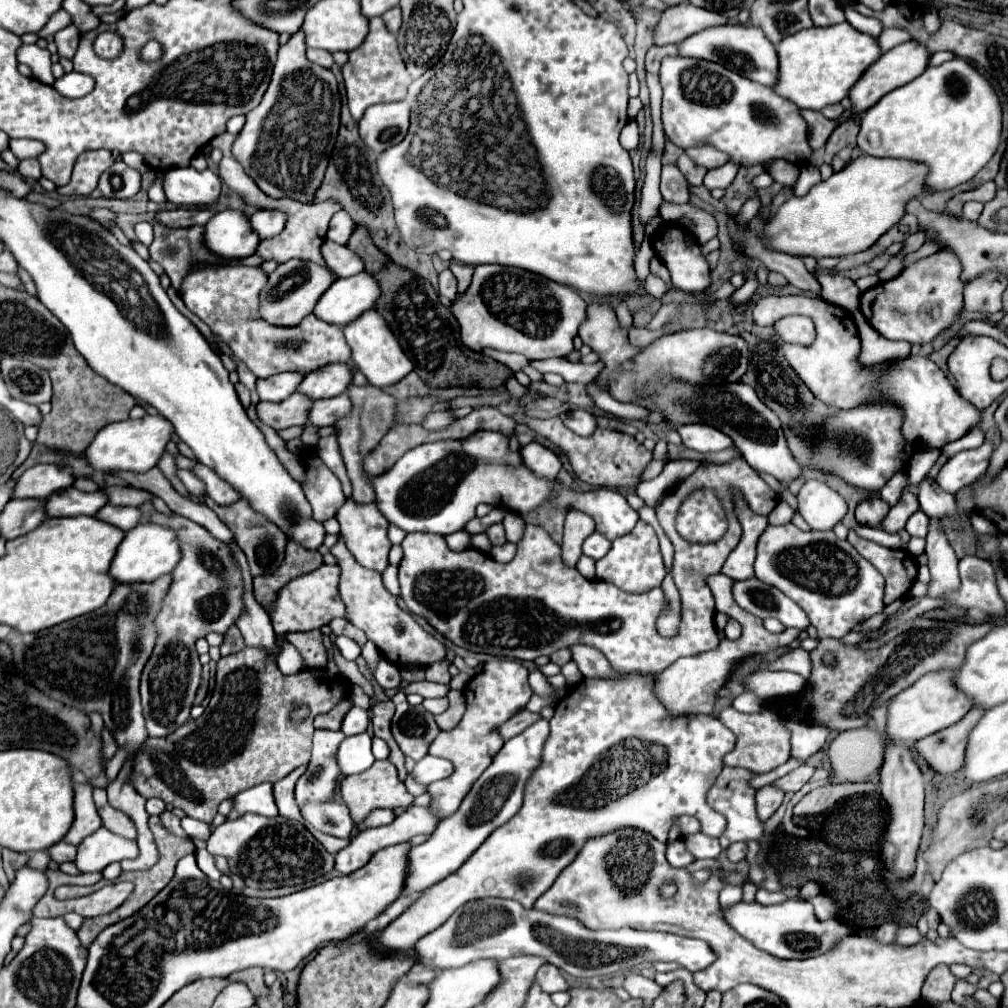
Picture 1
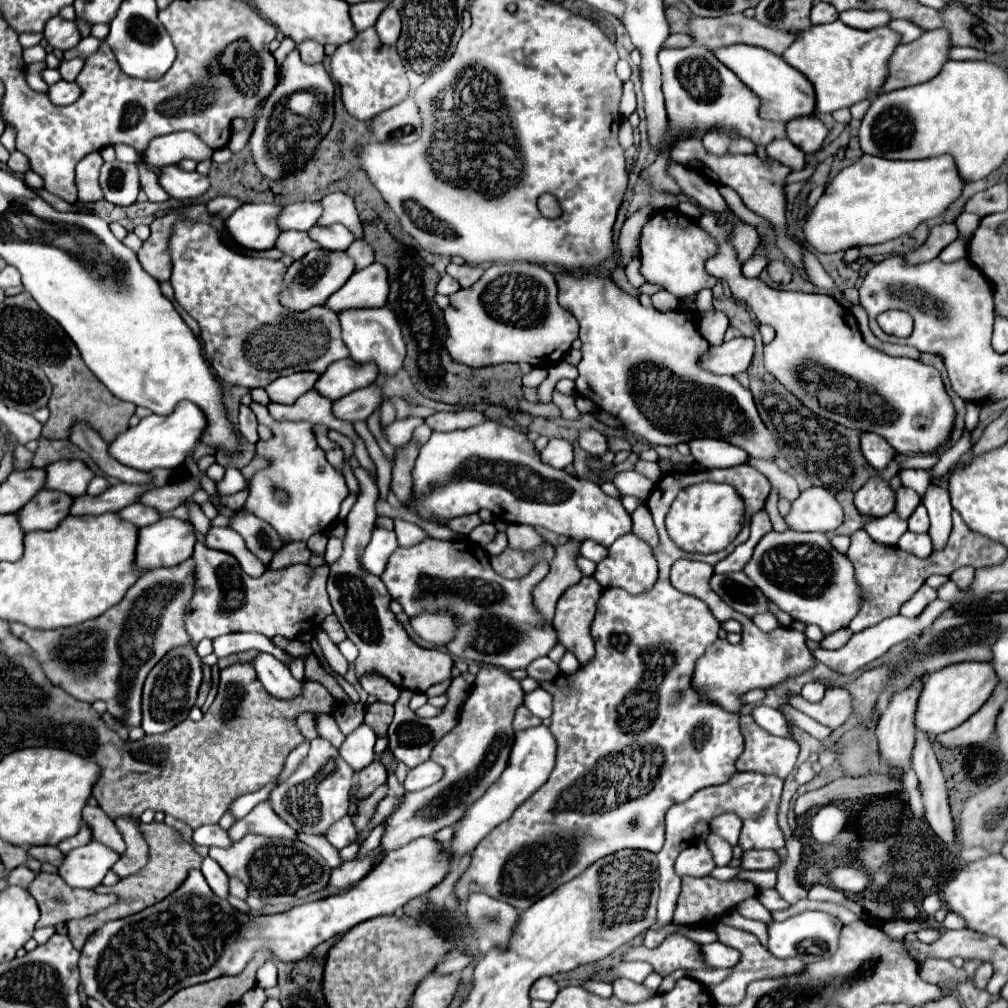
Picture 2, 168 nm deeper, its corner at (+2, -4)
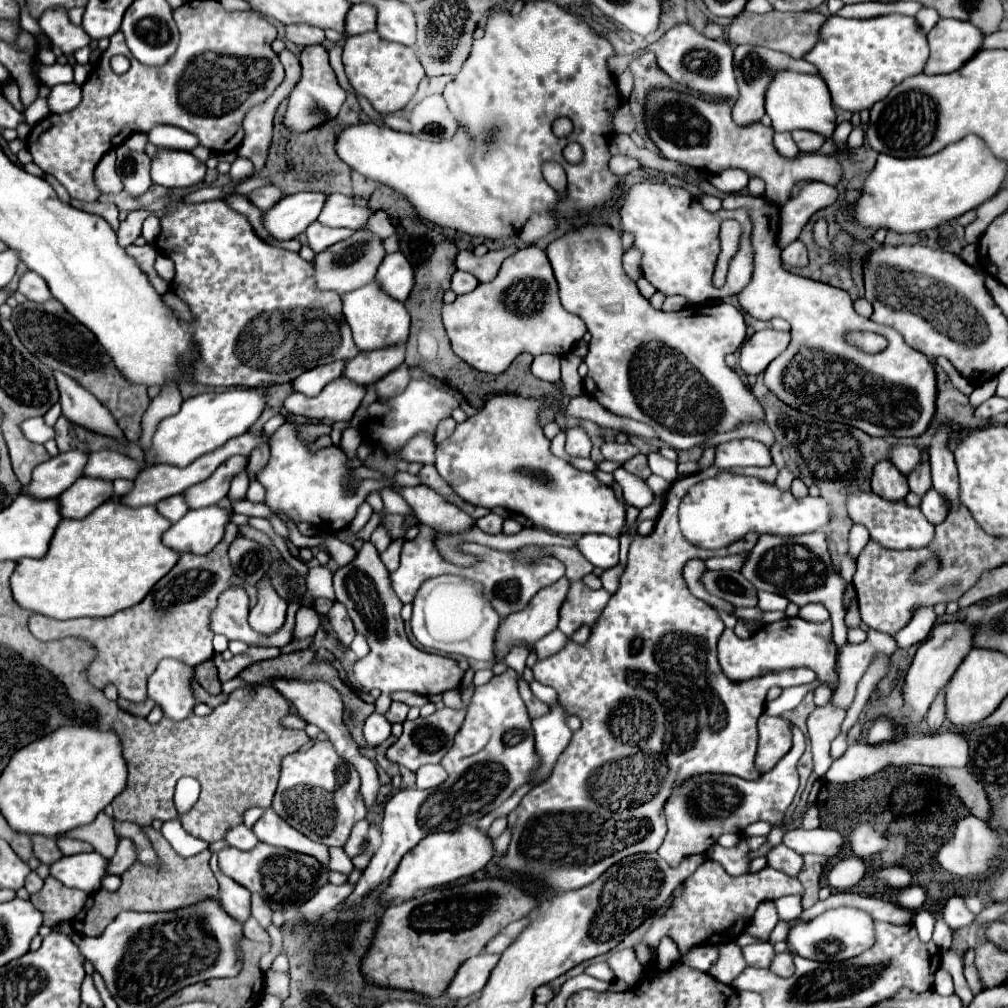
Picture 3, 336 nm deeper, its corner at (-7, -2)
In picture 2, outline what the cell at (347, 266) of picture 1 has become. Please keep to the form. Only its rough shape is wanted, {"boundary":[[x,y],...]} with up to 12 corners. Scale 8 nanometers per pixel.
{"boundary":[[354,240],[348,254],[356,270],[374,262],[372,248],[364,240]]}

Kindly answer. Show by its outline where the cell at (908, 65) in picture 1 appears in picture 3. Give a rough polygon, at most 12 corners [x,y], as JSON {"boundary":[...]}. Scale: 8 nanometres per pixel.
{"boundary":[[939,20],[927,34],[923,74],[959,70],[983,42],[961,20]]}

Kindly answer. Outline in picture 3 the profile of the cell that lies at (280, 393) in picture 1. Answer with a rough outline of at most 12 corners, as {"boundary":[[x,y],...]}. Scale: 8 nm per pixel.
{"boundary":[[345,362],[303,372],[291,382],[295,392],[317,396],[341,376]]}

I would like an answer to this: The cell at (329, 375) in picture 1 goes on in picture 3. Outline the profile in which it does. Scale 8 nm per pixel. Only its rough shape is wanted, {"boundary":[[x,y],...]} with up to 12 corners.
{"boundary":[[401,348],[359,352],[343,378],[369,386],[405,360]]}

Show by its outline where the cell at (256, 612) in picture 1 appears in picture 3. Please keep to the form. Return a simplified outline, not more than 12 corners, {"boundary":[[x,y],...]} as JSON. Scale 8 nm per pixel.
{"boundary":[[273,678],[305,722],[329,736],[357,768],[367,808],[377,802],[377,768],[343,724],[339,692],[323,680]]}

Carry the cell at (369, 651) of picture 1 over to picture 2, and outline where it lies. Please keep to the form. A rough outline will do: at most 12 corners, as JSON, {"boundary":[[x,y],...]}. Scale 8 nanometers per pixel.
{"boundary":[[378,676],[362,678],[360,684],[380,702],[394,704],[400,690]]}

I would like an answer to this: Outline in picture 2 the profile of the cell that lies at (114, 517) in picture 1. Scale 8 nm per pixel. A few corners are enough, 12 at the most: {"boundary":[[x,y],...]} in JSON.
{"boundary":[[140,502],[120,510],[138,528],[160,520],[160,512]]}

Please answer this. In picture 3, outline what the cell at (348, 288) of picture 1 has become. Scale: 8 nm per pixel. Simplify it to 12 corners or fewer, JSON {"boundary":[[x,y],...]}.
{"boundary":[[401,252],[389,254],[375,282],[403,302],[413,288],[413,268]]}

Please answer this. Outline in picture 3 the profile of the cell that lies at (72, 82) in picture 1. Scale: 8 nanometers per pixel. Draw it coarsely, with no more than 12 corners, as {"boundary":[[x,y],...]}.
{"boundary":[[57,84],[47,98],[55,114],[69,112],[81,102],[77,84]]}

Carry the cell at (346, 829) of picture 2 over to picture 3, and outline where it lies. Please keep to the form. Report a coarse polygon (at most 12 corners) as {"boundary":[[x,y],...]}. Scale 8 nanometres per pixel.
{"boundary":[[367,820],[353,826],[343,846],[349,858],[363,850],[369,830]]}

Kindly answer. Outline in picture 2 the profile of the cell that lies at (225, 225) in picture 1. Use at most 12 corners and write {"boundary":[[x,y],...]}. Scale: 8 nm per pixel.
{"boundary":[[244,204],[226,218],[232,240],[274,248],[282,206]]}

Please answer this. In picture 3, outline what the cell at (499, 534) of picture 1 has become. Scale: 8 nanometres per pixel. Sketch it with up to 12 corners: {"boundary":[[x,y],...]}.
{"boundary":[[489,512],[477,520],[477,528],[487,534],[499,534],[503,518]]}

